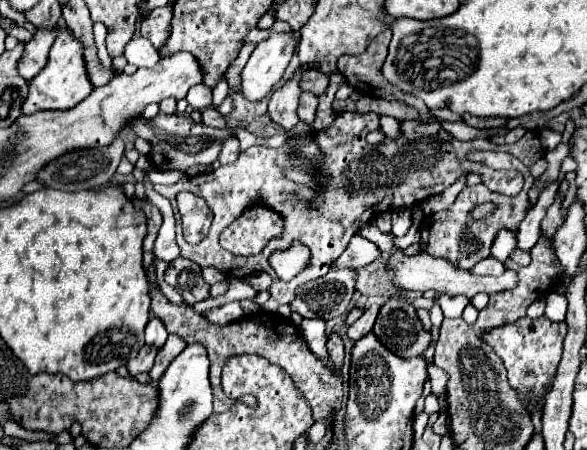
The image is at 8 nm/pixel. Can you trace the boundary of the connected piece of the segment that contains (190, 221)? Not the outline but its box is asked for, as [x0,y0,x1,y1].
[177,191,213,243]

